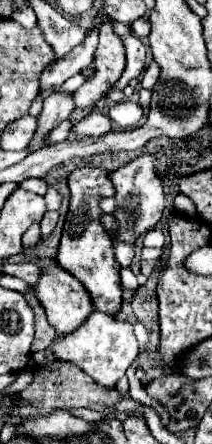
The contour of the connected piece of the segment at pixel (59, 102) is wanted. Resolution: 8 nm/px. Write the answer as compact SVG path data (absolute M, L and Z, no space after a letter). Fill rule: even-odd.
M51 94L43 100L43 112L37 116L37 134L33 134L33 142L27 146L29 152L43 148L43 136L59 126L69 114L75 110L71 102L71 94Z

